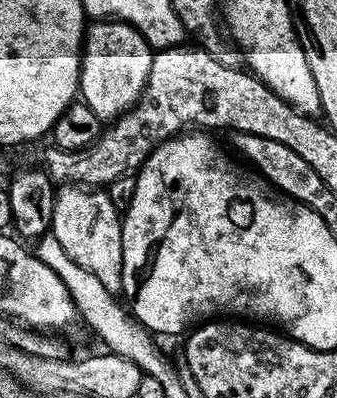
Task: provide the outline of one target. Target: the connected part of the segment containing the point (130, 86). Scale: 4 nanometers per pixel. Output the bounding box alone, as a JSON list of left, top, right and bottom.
[79,18,154,122]

